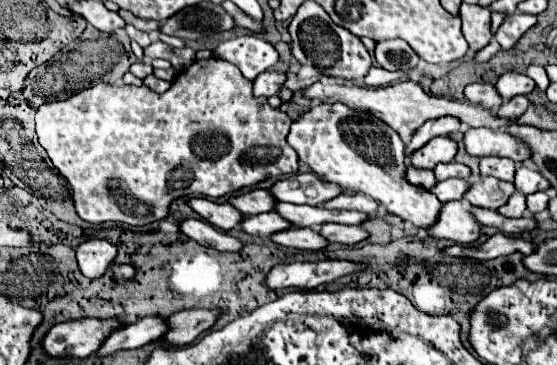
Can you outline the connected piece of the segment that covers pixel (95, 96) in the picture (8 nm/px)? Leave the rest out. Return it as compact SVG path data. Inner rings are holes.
M218 58L196 60L190 68L186 68L184 72L178 74L178 78L172 82L170 90L164 92L164 94L156 94L148 86L110 86L110 84L100 82L92 88L86 88L86 90L74 94L72 98L42 104L36 112L38 142L46 144L46 152L50 156L52 164L70 182L72 200L74 200L78 216L82 220L90 222L90 224L120 222L120 224L128 224L128 226L146 226L146 224L152 224L152 222L158 222L162 218L166 218L170 202L174 198L180 198L180 196L204 194L204 196L218 198L218 196L230 194L234 190L240 190L244 186L254 186L254 184L258 184L260 180L266 180L266 178L296 174L298 172L298 156L292 150L292 146L288 146L288 142L286 142L286 136L290 132L290 124L292 124L292 120L284 112L272 108L266 98L256 98L252 94L252 82L246 80L234 64L230 64L226 60L218 60Z

